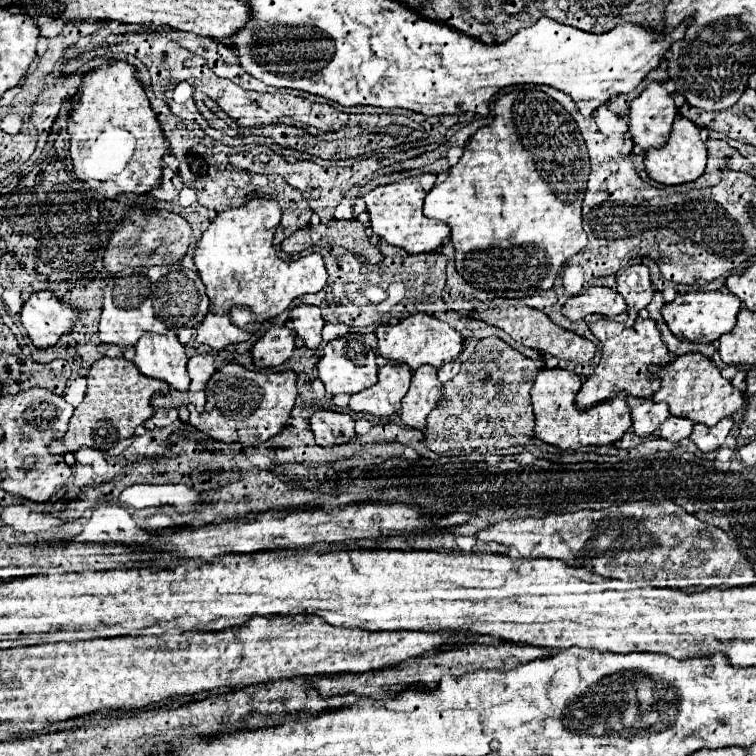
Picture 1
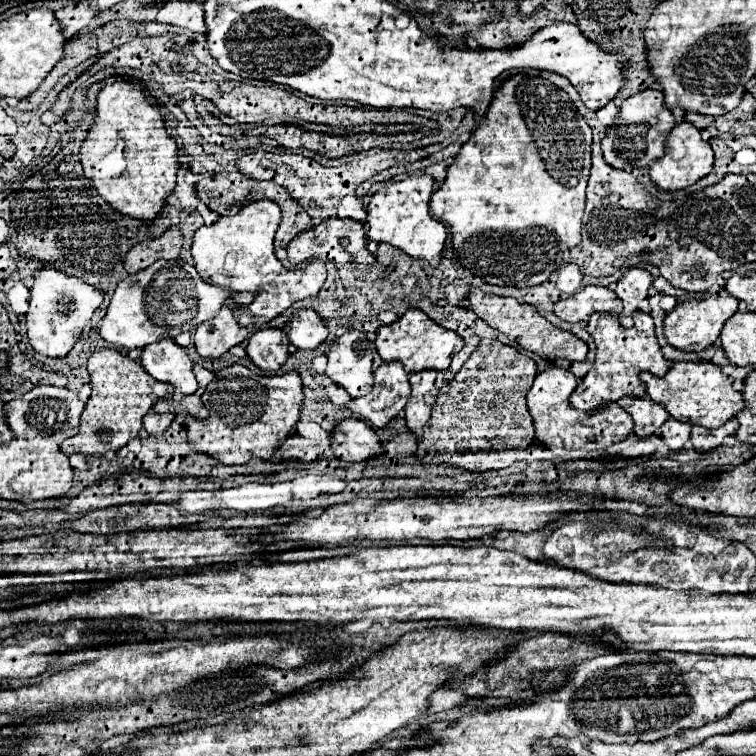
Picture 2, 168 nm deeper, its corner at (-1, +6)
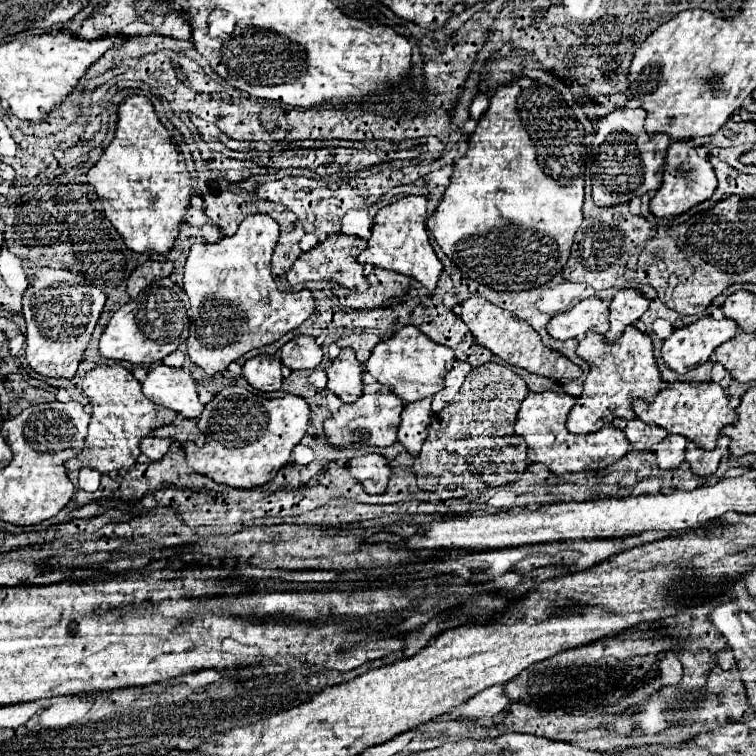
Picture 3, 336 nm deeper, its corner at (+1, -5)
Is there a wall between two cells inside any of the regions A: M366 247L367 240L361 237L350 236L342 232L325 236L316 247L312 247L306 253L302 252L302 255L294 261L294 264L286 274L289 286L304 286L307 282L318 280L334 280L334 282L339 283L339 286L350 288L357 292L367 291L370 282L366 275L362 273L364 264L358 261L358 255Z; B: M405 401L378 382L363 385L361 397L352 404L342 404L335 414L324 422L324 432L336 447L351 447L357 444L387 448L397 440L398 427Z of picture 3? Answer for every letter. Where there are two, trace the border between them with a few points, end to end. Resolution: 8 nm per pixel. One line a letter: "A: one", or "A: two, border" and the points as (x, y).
A: one
B: one

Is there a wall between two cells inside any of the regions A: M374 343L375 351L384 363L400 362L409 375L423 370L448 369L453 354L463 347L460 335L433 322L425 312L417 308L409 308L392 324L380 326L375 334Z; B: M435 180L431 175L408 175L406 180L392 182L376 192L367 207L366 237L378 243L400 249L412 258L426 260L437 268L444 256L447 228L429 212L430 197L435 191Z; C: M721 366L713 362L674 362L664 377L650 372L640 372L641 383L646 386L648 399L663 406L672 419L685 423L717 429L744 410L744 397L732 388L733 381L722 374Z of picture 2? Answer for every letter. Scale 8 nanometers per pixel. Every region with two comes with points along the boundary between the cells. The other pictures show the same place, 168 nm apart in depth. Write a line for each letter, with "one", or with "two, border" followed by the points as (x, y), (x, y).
A: one
B: one
C: one

